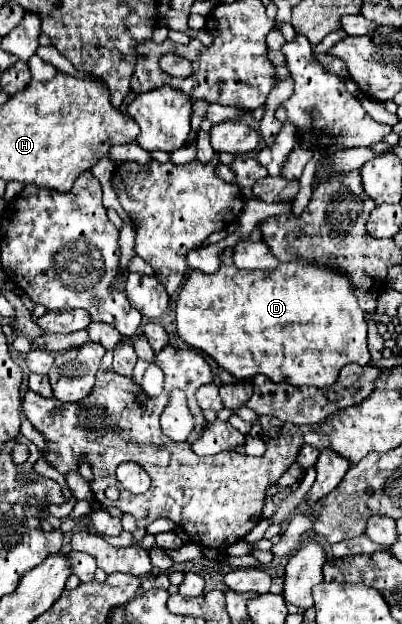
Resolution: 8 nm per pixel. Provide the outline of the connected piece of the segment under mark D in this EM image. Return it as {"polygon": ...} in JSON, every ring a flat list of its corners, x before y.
{"polygon":[[289,262,273,272,237,270,235,266,223,266,215,274,195,270,185,280,175,304,175,324,181,340,209,354,237,380,265,374,277,384,289,382,293,386,325,388,337,380,343,366,365,366,371,362,365,312,357,304,353,286,349,278,325,266,301,266,299,262]]}

